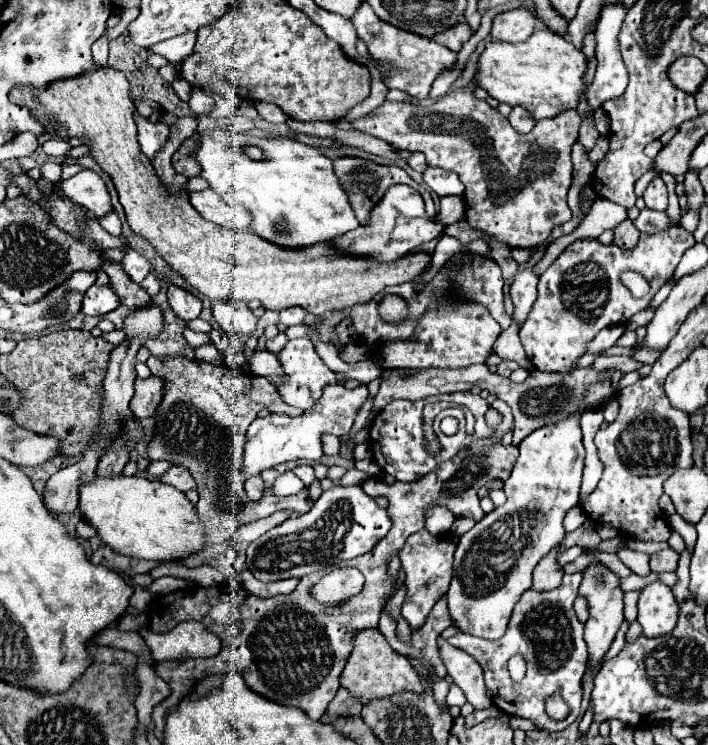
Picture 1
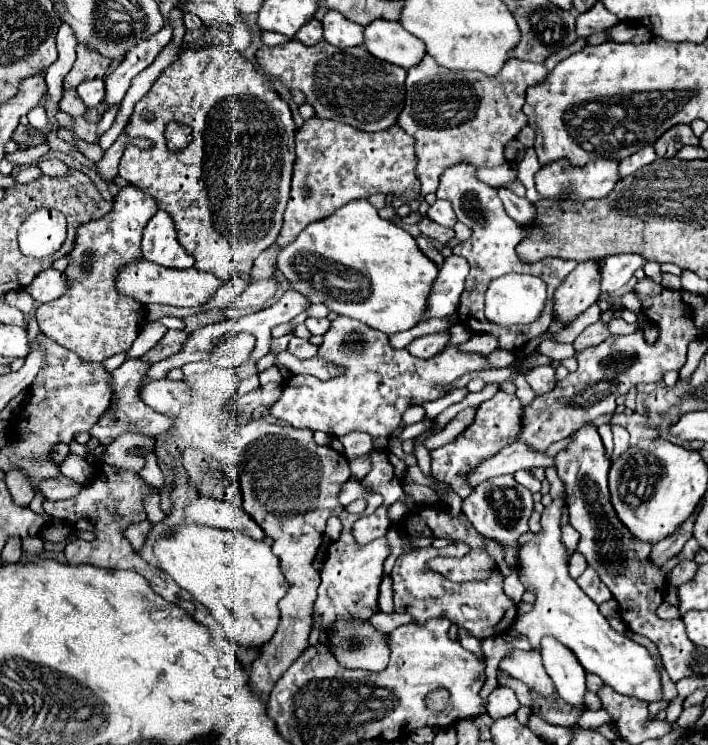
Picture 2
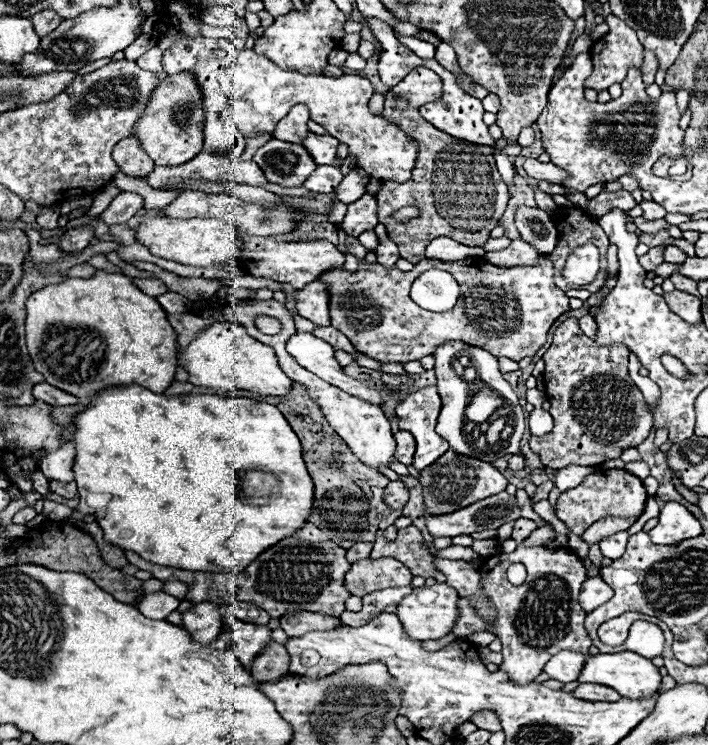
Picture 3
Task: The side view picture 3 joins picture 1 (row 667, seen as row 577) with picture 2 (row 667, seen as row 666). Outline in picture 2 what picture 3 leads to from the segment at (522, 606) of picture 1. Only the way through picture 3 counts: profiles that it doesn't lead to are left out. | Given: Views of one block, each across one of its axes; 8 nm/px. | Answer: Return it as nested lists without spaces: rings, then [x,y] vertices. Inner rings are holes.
[[[512,650],[506,658],[502,658],[500,668],[510,676],[522,680],[528,688],[544,694],[546,698],[552,698],[554,684],[542,666],[540,650]]]

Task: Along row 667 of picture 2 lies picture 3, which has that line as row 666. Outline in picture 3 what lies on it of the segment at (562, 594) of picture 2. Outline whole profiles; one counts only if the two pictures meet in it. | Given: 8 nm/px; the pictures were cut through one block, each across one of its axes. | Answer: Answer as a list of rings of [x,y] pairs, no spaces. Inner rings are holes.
[[[616,652],[616,654],[596,654],[596,656],[586,656],[586,662],[580,670],[578,682],[592,682],[592,684],[606,684],[614,688],[620,696],[630,696],[630,698],[646,698],[658,694],[660,688],[660,672],[658,668],[644,656],[636,652]]]

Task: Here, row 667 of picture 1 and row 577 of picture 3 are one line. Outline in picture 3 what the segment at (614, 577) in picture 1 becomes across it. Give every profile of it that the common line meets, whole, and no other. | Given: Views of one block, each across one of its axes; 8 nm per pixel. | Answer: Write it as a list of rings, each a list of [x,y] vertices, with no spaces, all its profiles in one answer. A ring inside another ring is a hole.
[[[592,576],[582,584],[580,604],[586,612],[590,612],[590,610],[606,604],[606,600],[610,600],[610,596],[614,596],[614,590],[600,576]]]

